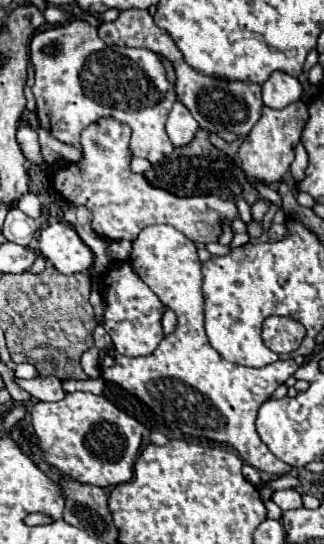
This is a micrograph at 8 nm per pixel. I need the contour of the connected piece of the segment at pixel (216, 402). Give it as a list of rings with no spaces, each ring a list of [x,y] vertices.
[[[151,225],[141,231],[133,241],[133,251],[129,257],[133,271],[143,283],[161,299],[163,305],[175,311],[177,327],[173,333],[165,335],[159,347],[147,357],[125,357],[115,349],[107,353],[115,359],[115,365],[101,371],[105,381],[113,381],[131,395],[147,403],[165,421],[175,423],[183,433],[191,437],[206,437],[211,441],[225,443],[232,447],[247,465],[269,473],[283,475],[291,467],[279,461],[259,439],[255,431],[255,417],[261,403],[265,403],[271,393],[285,383],[297,371],[293,361],[277,361],[261,369],[241,367],[223,359],[207,341],[203,329],[203,293],[201,293],[201,261],[197,257],[195,243],[181,235],[169,225]]]

